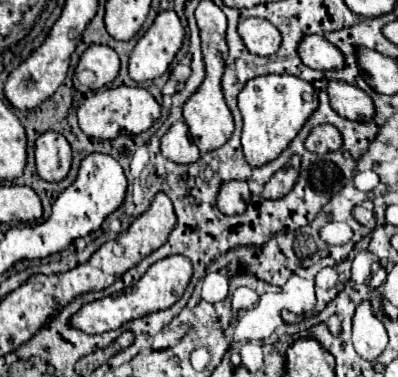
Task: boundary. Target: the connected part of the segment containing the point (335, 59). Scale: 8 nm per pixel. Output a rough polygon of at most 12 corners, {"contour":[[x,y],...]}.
{"contour":[[304,36],[298,52],[314,70],[342,70],[344,54],[324,36]]}

